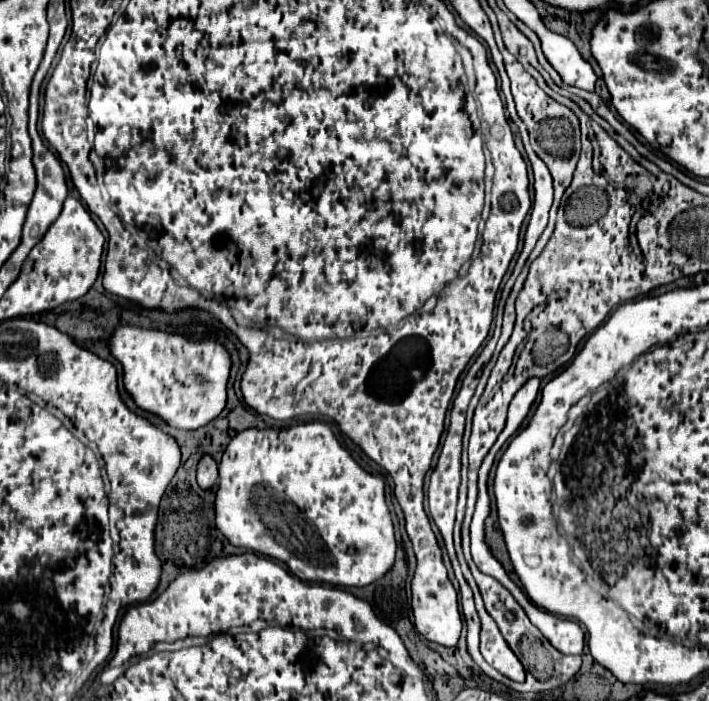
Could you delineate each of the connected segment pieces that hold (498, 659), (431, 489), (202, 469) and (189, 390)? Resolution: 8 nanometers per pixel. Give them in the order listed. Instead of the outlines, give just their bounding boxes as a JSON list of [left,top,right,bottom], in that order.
[[474,587,524,683],[428,333,498,535],[196,455,218,489],[110,327,230,429]]

